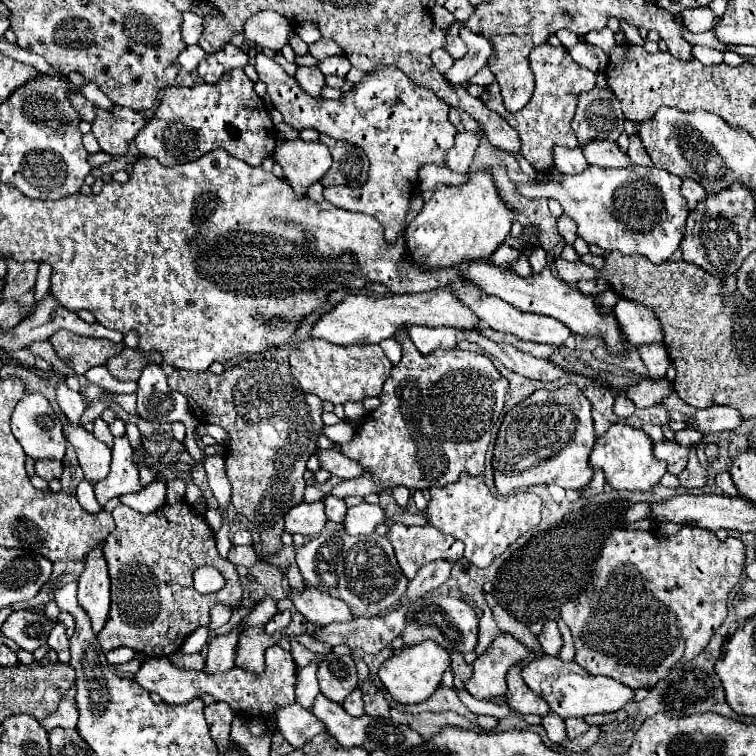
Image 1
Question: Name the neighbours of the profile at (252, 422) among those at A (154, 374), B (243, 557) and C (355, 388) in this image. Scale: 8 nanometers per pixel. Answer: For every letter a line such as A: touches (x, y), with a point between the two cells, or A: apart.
A: touches (184, 397)
B: touches (257, 552)
C: touches (302, 388)

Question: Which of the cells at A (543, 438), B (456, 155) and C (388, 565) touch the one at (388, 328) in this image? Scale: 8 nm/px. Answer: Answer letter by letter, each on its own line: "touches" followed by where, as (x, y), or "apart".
A: apart
B: apart
C: apart

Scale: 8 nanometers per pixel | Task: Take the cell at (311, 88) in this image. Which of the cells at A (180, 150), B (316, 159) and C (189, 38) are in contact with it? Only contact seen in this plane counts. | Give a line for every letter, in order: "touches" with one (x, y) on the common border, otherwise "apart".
A: apart
B: apart
C: apart

